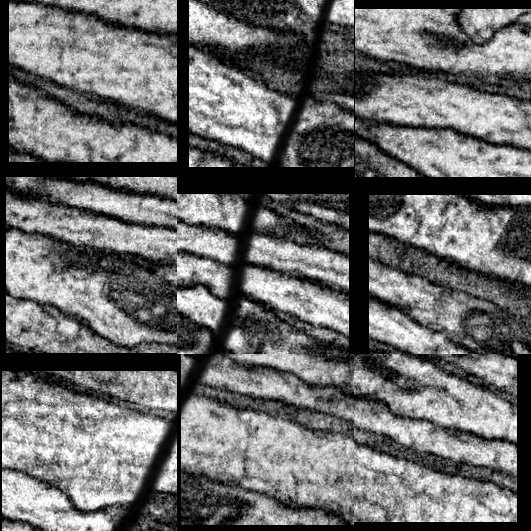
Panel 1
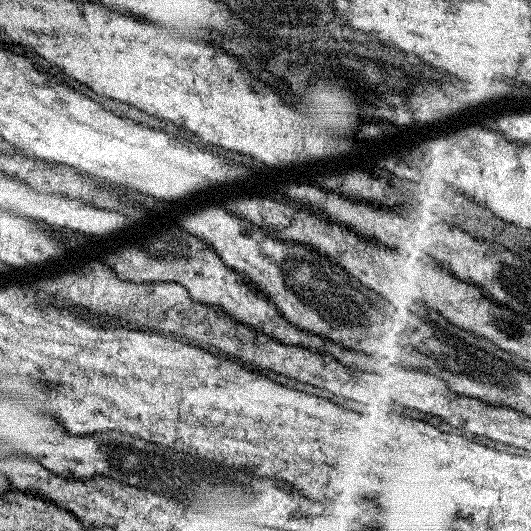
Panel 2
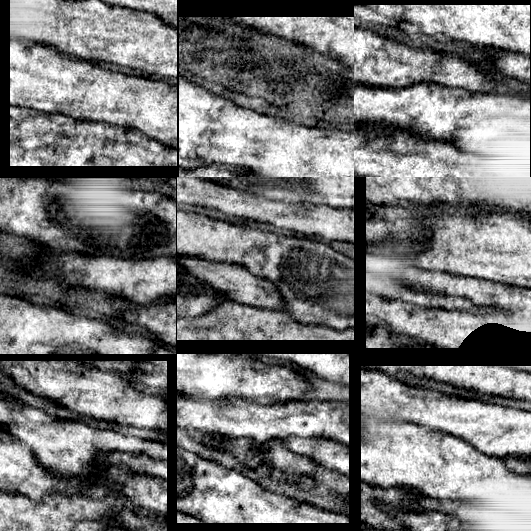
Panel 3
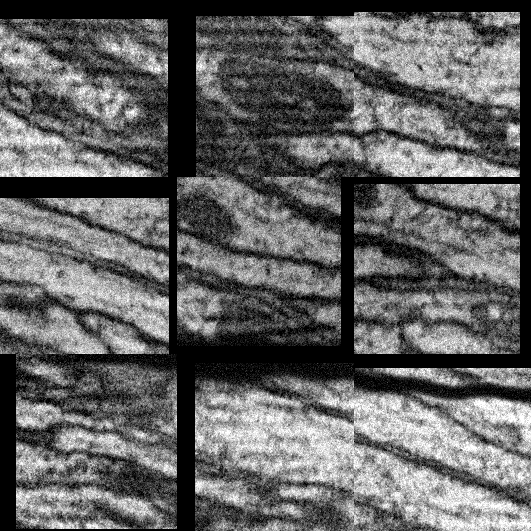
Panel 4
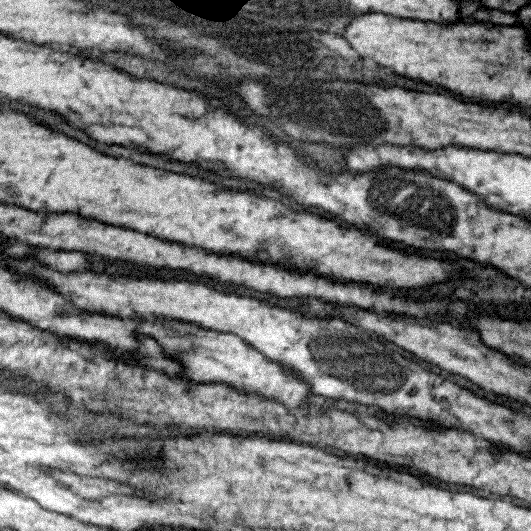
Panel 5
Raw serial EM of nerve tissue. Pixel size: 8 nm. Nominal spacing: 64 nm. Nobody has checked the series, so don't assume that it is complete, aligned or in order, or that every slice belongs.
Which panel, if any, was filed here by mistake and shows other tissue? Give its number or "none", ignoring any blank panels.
none

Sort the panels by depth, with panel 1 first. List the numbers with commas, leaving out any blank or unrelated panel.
1, 2, 5, 4, 3

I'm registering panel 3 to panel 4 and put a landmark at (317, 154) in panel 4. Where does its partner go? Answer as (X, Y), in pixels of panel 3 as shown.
(153, 280)

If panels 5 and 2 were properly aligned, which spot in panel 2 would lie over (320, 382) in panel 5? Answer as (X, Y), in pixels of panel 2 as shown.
(285, 307)

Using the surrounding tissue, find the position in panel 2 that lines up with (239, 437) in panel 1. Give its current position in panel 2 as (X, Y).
(273, 417)

